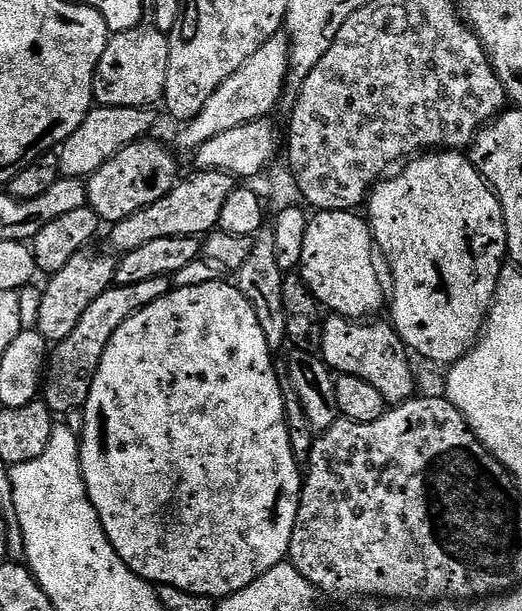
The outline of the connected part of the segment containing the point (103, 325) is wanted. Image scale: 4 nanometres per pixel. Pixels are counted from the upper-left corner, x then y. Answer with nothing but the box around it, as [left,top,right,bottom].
[44,276,171,416]

